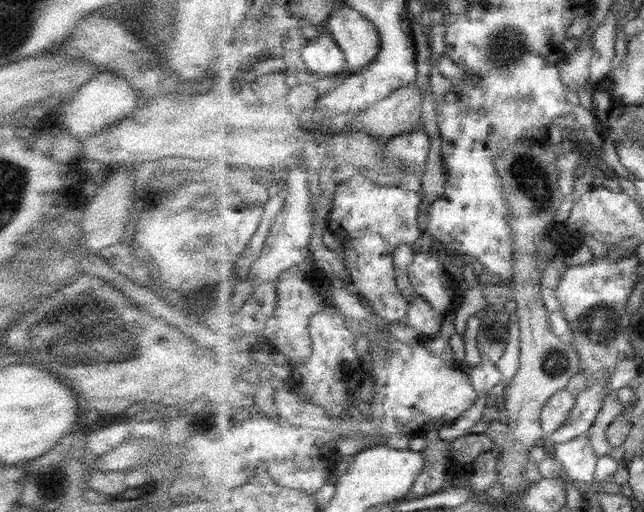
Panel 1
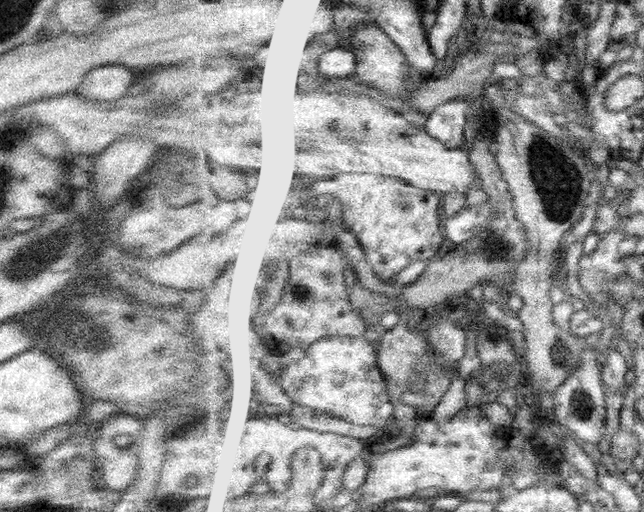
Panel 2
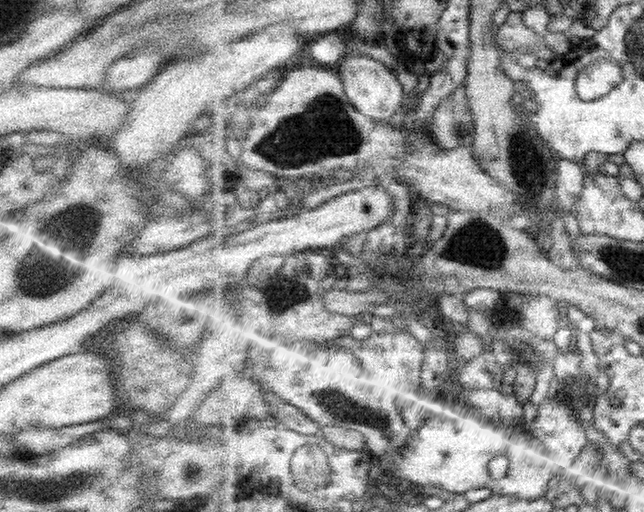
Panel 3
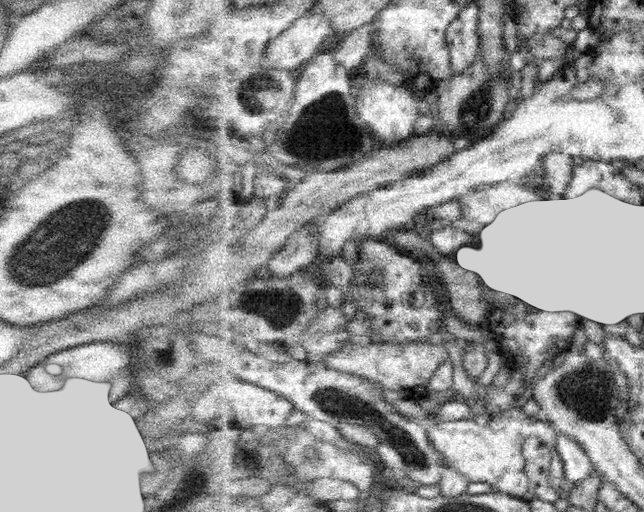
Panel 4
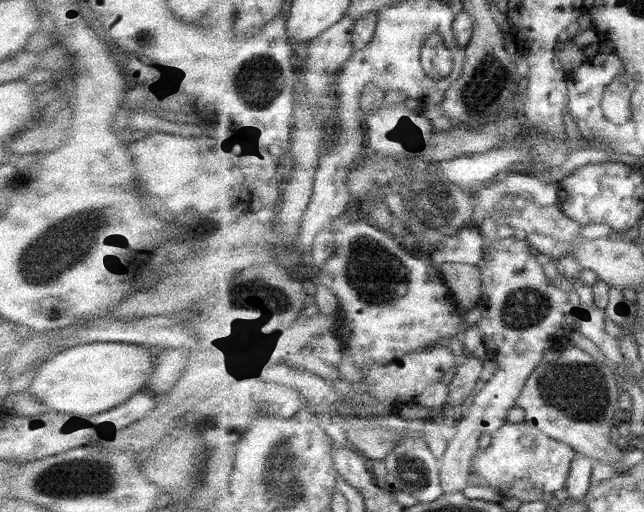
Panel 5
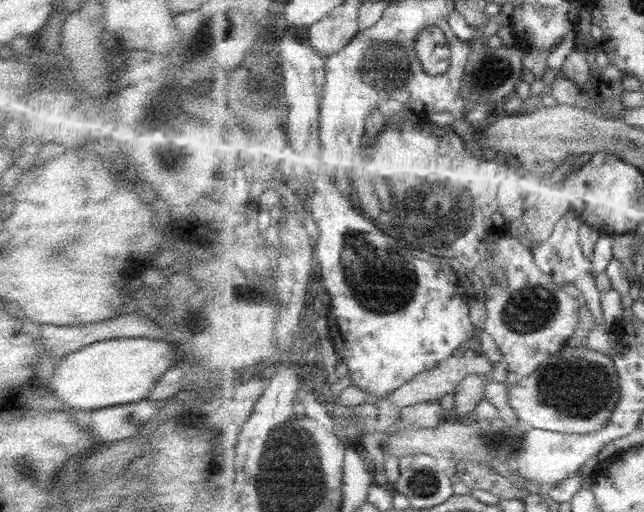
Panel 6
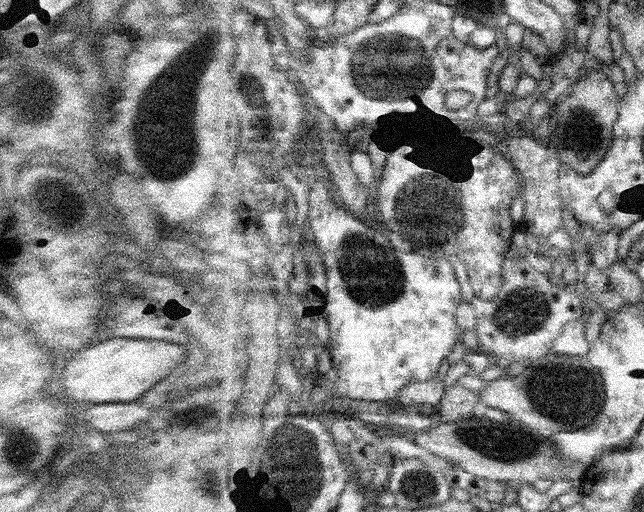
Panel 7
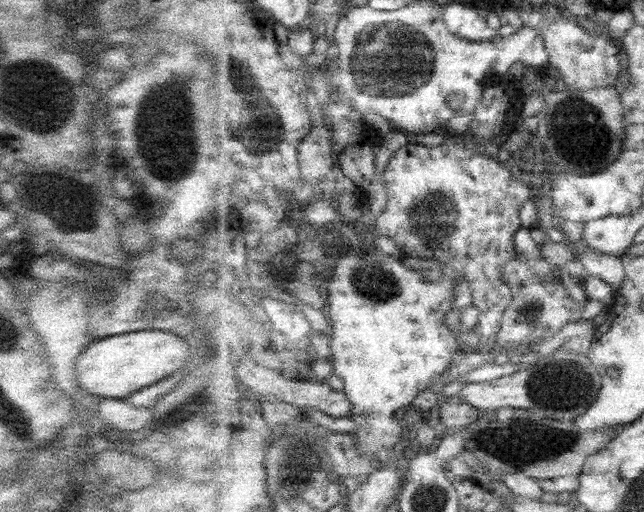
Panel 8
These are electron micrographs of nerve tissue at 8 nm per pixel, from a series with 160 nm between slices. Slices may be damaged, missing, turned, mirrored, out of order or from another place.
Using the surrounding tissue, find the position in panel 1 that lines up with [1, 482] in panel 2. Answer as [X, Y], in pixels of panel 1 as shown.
[8, 482]

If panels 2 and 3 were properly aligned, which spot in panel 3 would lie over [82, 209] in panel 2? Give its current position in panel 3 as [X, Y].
[89, 206]

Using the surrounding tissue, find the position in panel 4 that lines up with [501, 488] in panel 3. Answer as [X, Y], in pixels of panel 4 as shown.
[499, 482]

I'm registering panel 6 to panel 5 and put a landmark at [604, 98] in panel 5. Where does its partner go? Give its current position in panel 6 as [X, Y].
[599, 97]

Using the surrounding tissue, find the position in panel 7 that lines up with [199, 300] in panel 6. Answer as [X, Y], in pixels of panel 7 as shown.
[199, 300]

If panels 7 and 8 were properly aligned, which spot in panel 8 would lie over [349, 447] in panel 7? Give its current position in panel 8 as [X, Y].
[352, 450]

